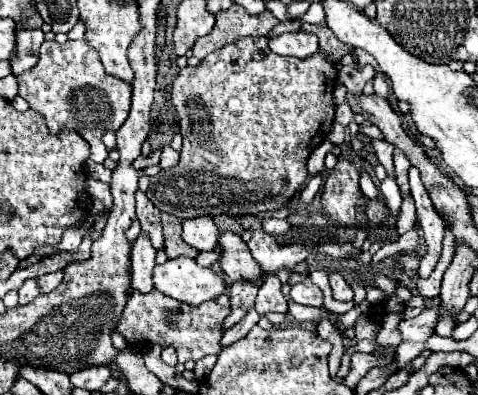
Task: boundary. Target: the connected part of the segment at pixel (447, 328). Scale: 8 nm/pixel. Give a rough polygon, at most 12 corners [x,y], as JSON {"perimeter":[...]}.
{"perimeter":[[440,311],[440,323],[436,325],[436,335],[450,337],[456,323],[447,311]]}

